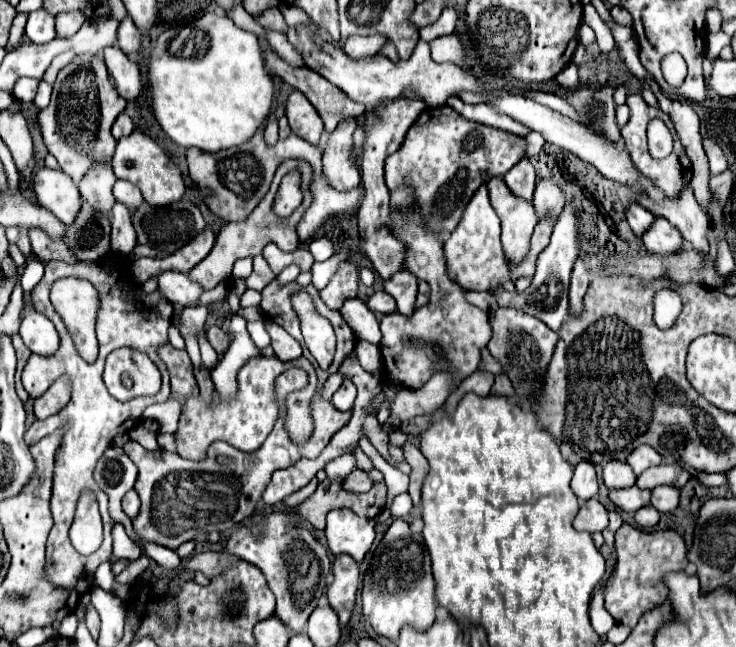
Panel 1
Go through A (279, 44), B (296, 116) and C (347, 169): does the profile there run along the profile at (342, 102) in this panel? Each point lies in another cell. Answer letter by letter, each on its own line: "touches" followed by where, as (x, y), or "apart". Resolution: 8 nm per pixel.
A: touches (284, 59)
B: touches (312, 105)
C: touches (341, 121)

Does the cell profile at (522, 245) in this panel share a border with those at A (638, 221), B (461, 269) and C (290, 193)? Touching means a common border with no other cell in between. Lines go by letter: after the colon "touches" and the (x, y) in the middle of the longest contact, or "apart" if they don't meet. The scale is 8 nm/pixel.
A: apart
B: touches (500, 223)
C: apart

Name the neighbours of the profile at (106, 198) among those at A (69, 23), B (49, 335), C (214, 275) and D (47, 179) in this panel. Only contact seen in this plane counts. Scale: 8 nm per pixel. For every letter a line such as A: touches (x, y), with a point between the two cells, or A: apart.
A: apart
B: apart
C: apart
D: touches (79, 192)

